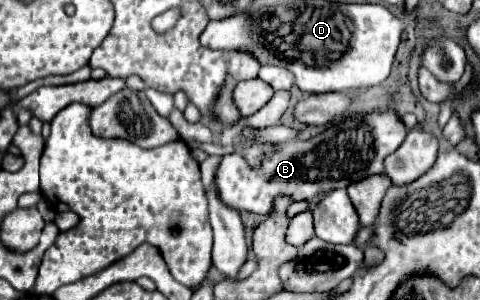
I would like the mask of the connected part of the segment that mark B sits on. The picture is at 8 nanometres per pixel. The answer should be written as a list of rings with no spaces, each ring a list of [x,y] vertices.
[[[396,110],[354,114],[330,126],[322,134],[302,142],[282,142],[264,154],[260,166],[250,166],[242,154],[228,154],[222,158],[216,184],[224,204],[236,210],[248,210],[268,216],[274,208],[276,196],[286,196],[292,202],[312,200],[336,188],[348,188],[356,180],[374,174],[384,174],[384,158],[392,154],[406,138],[406,126]]]

